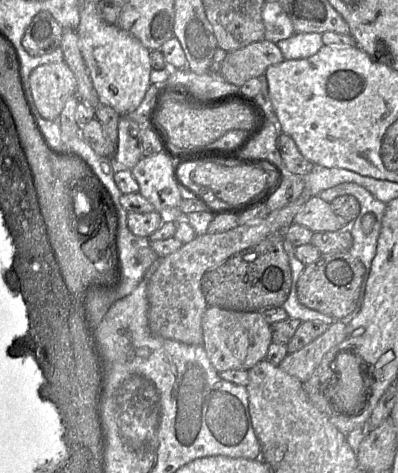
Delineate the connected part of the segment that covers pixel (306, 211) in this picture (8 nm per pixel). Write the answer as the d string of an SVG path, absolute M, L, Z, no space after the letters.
M318 196L309 198L295 215L293 223L304 226L313 233L339 231L348 228L348 224L334 213L331 203Z

